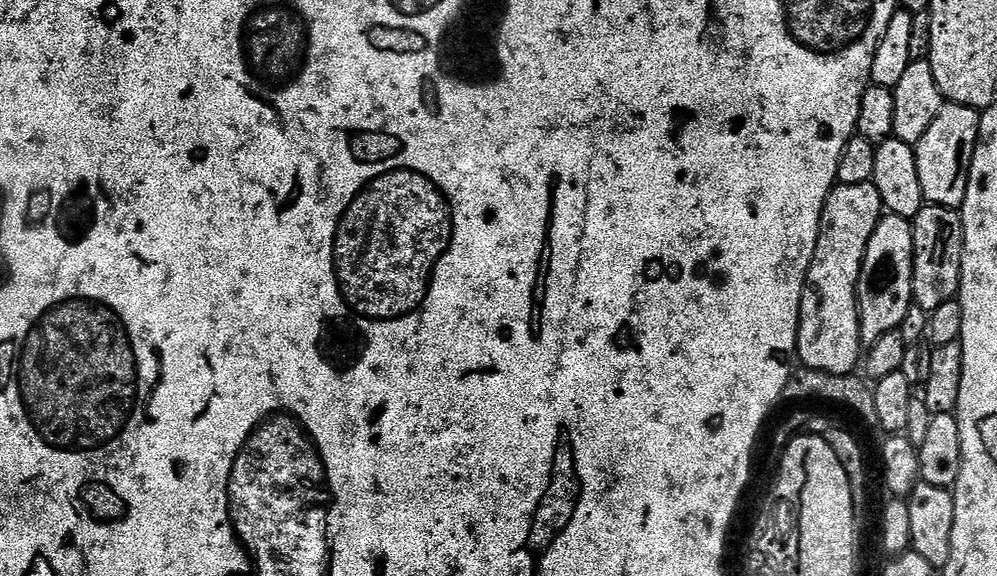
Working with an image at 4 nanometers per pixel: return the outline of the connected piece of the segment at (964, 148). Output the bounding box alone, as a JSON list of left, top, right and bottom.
[915,103,981,209]

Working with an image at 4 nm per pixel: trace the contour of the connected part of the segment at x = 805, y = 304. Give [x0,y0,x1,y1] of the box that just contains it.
[796,182,881,376]

